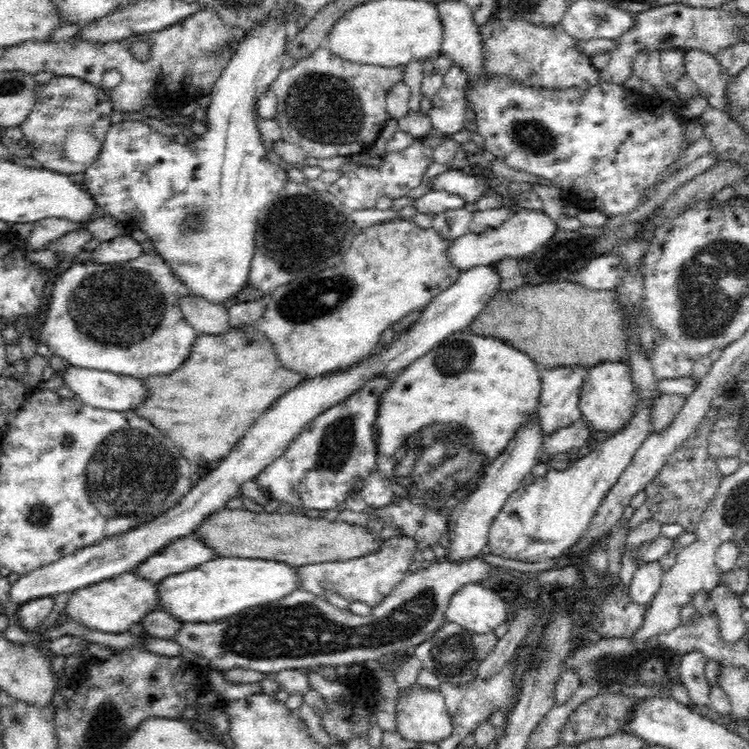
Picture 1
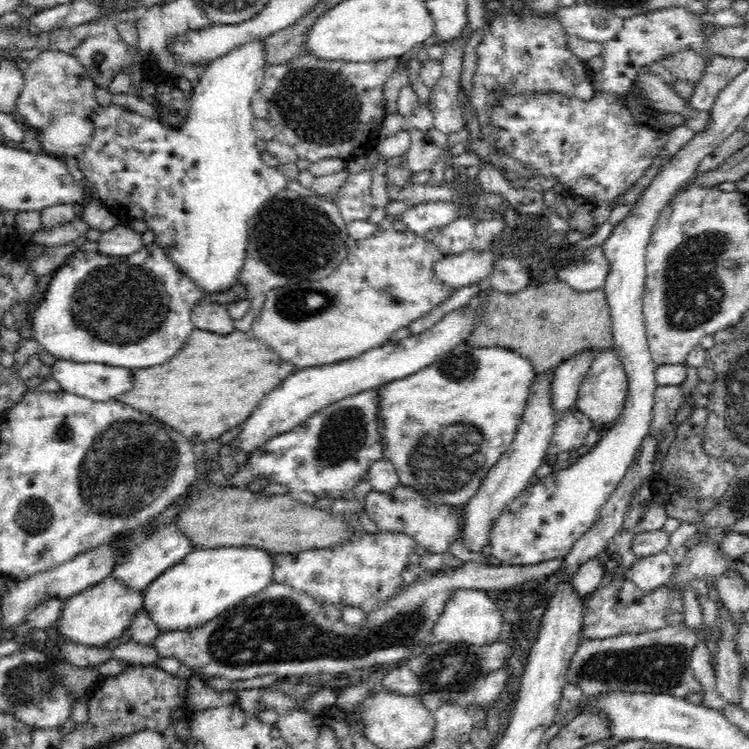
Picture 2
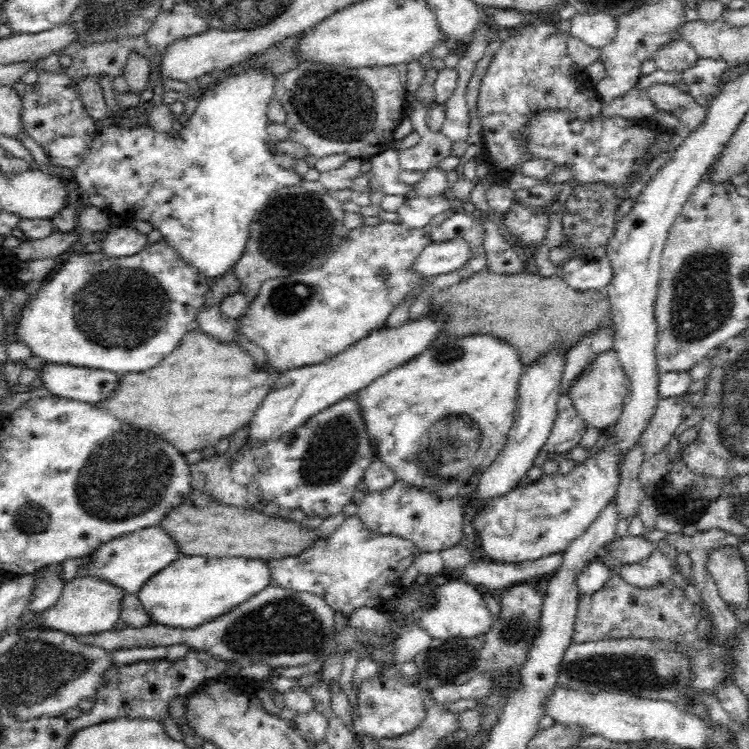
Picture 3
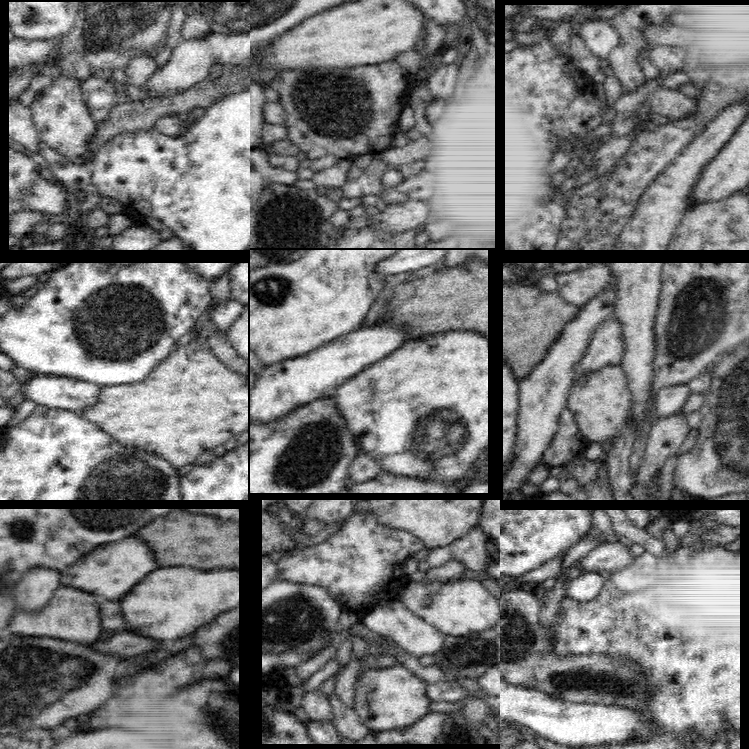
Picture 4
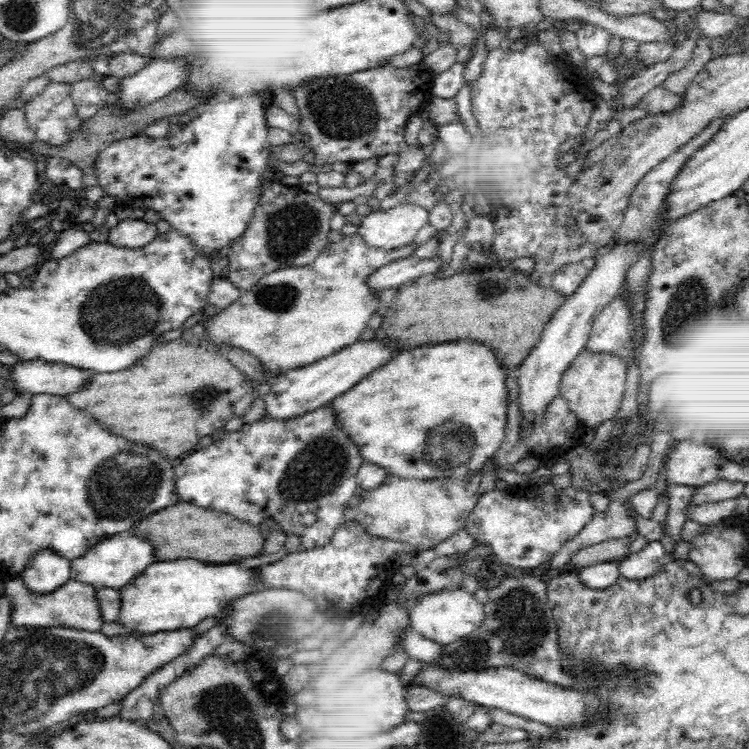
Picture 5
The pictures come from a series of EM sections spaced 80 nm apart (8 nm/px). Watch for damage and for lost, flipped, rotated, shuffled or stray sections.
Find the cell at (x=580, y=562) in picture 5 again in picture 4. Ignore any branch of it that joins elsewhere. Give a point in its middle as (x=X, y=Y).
(x=609, y=558)

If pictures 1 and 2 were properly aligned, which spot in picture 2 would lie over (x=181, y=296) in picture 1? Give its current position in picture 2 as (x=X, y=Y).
(x=180, y=295)

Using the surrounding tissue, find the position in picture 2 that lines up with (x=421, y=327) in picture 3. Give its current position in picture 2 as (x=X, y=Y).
(x=428, y=341)

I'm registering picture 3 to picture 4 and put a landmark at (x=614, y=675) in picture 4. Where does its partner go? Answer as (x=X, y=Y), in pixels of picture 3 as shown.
(x=624, y=665)

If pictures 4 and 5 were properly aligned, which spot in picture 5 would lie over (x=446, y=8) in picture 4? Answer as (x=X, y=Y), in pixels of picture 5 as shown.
(x=451, y=10)

